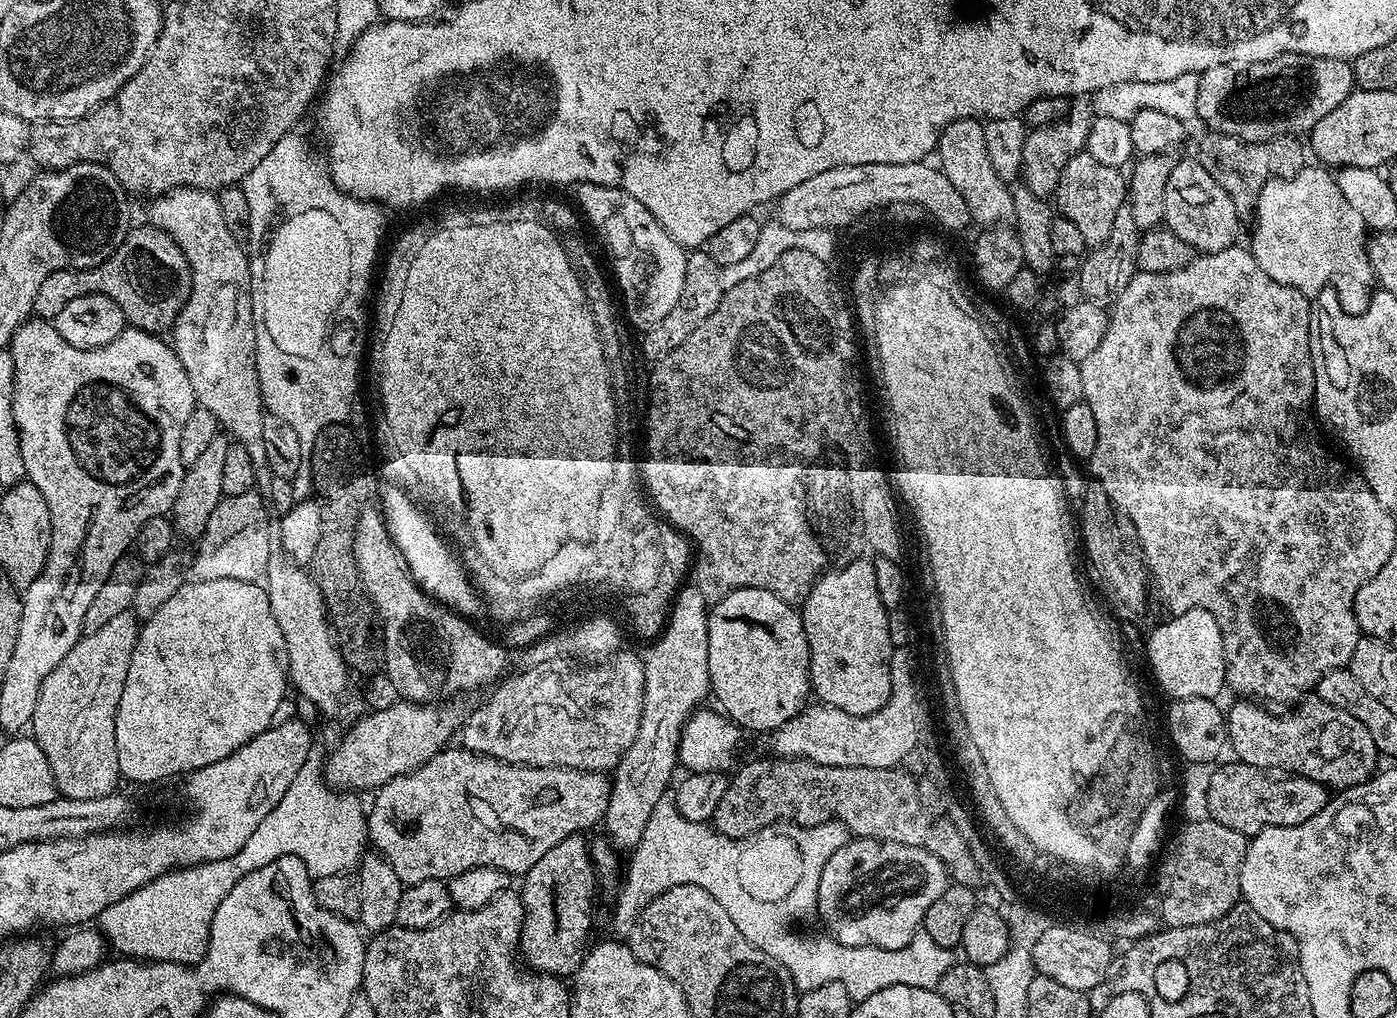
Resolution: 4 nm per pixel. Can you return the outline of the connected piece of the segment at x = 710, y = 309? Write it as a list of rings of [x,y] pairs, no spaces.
[[[708,251],[688,252],[686,280],[682,282],[682,294],[678,294],[678,302],[674,302],[670,314],[666,314],[666,318],[662,318],[658,326],[647,329],[643,333],[644,352],[649,356],[649,361],[660,360],[666,354],[670,354],[674,346],[682,346],[682,342],[686,342],[686,338],[690,338],[690,334],[694,334],[694,330],[698,330],[698,326],[702,326],[702,322],[706,322],[706,318],[714,314],[718,302],[726,291],[720,281],[720,269],[720,265],[714,262],[714,258],[710,258]]]

